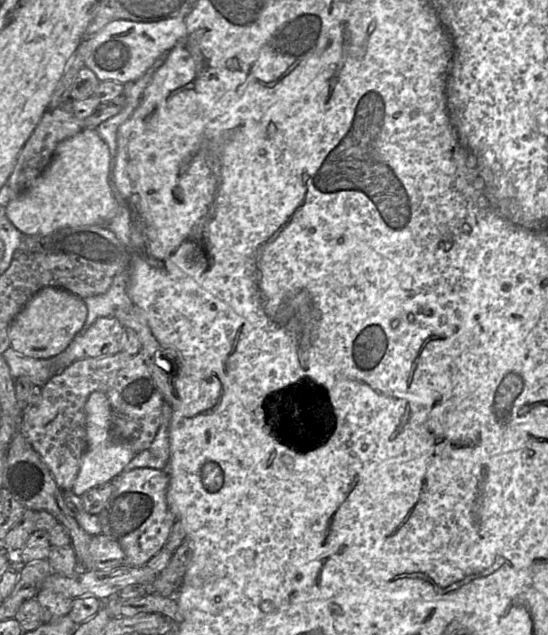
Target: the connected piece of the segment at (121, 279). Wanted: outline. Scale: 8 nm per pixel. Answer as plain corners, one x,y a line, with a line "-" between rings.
128,271
116,275
108,290
100,295
87,297
87,317
83,328
88,328
99,317
113,317
117,308
130,308
133,302
127,294
129,285

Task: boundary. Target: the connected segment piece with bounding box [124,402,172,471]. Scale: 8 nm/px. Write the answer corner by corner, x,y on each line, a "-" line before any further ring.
163,402
160,416
160,425
150,447
134,455
124,471
136,468
167,469
170,457
169,428
172,417
172,408

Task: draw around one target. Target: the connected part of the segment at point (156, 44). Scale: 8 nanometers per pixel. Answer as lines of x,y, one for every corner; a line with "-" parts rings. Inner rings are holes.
182,15
154,22
115,20
87,42
85,66
95,73
98,80
112,80
122,84
140,79
161,56
166,54
185,35

